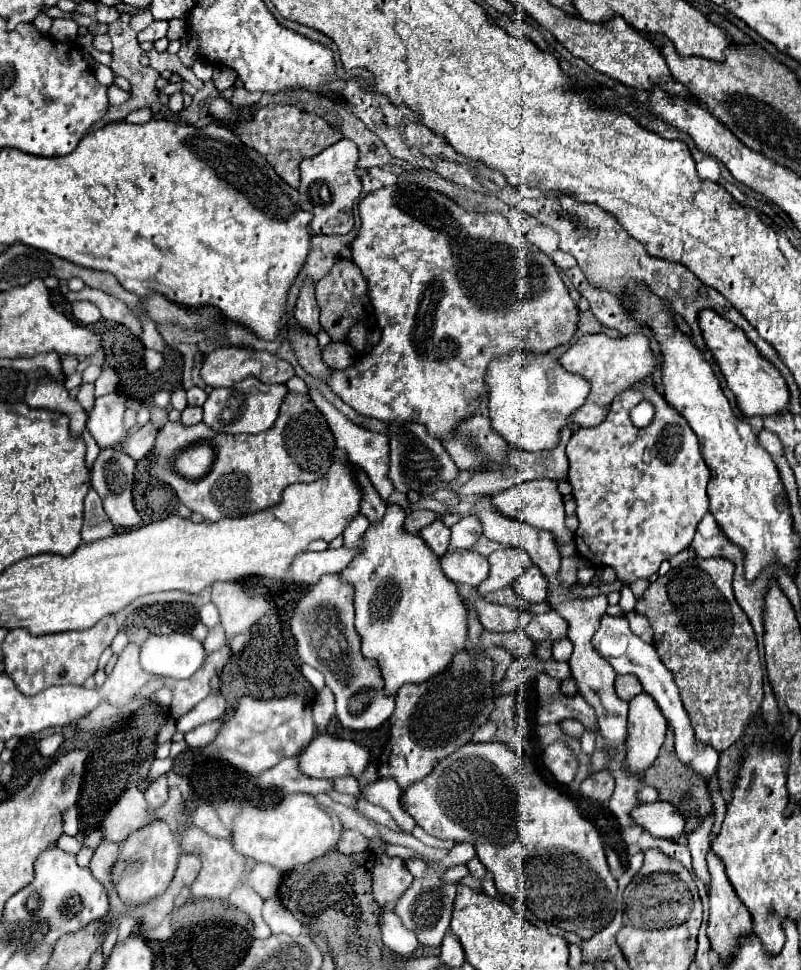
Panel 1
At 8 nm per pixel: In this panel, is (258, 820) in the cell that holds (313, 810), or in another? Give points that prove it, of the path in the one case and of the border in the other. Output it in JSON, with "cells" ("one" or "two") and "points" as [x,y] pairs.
{"cells":"one","points":[[285,823]]}

